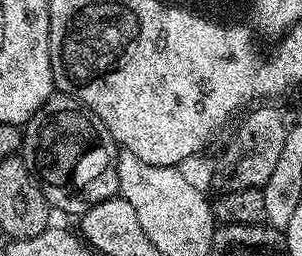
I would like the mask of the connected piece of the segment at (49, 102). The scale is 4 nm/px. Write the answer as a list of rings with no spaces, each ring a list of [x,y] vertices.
[[[51,95],[39,109],[30,116],[24,126],[22,135],[21,156],[36,174],[42,186],[42,193],[55,210],[63,209],[66,213],[81,215],[96,203],[107,201],[118,193],[118,160],[119,150],[114,144],[108,127],[96,116],[87,105],[81,105],[75,97]]]

